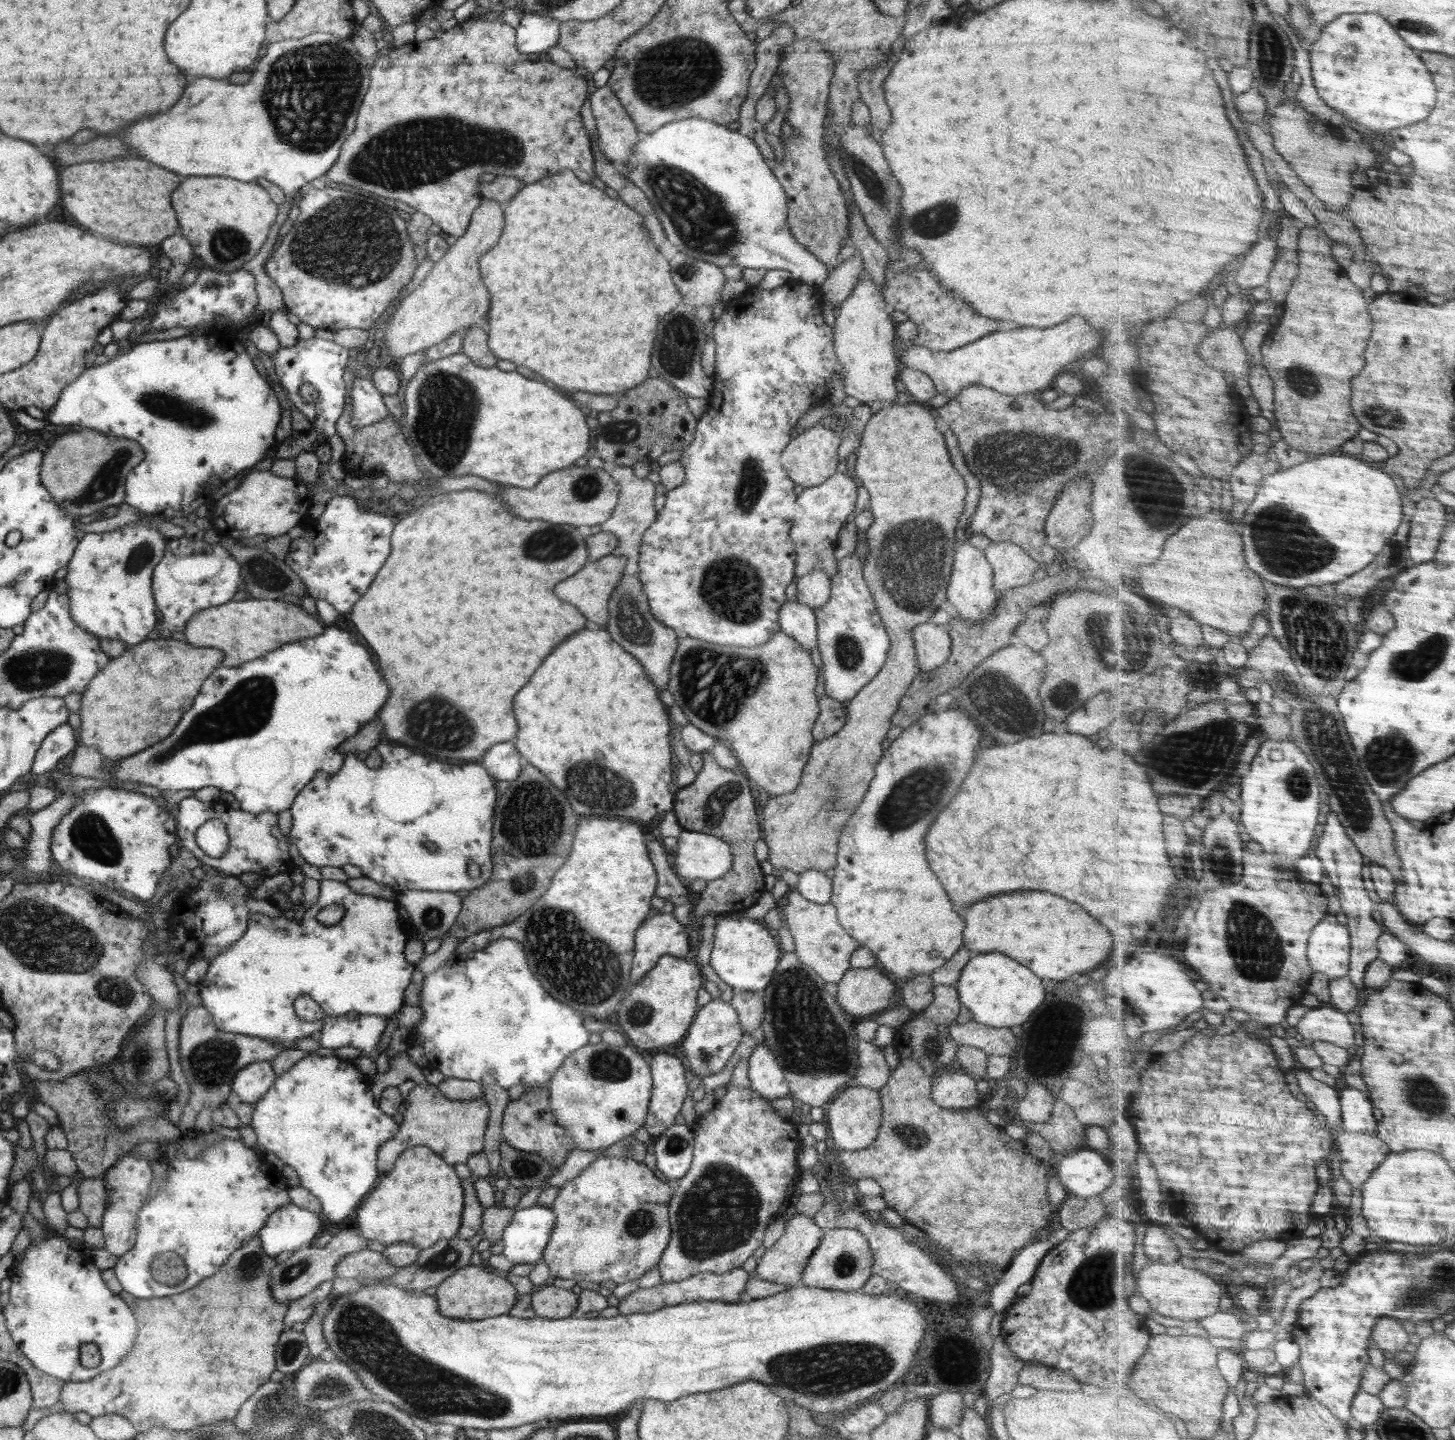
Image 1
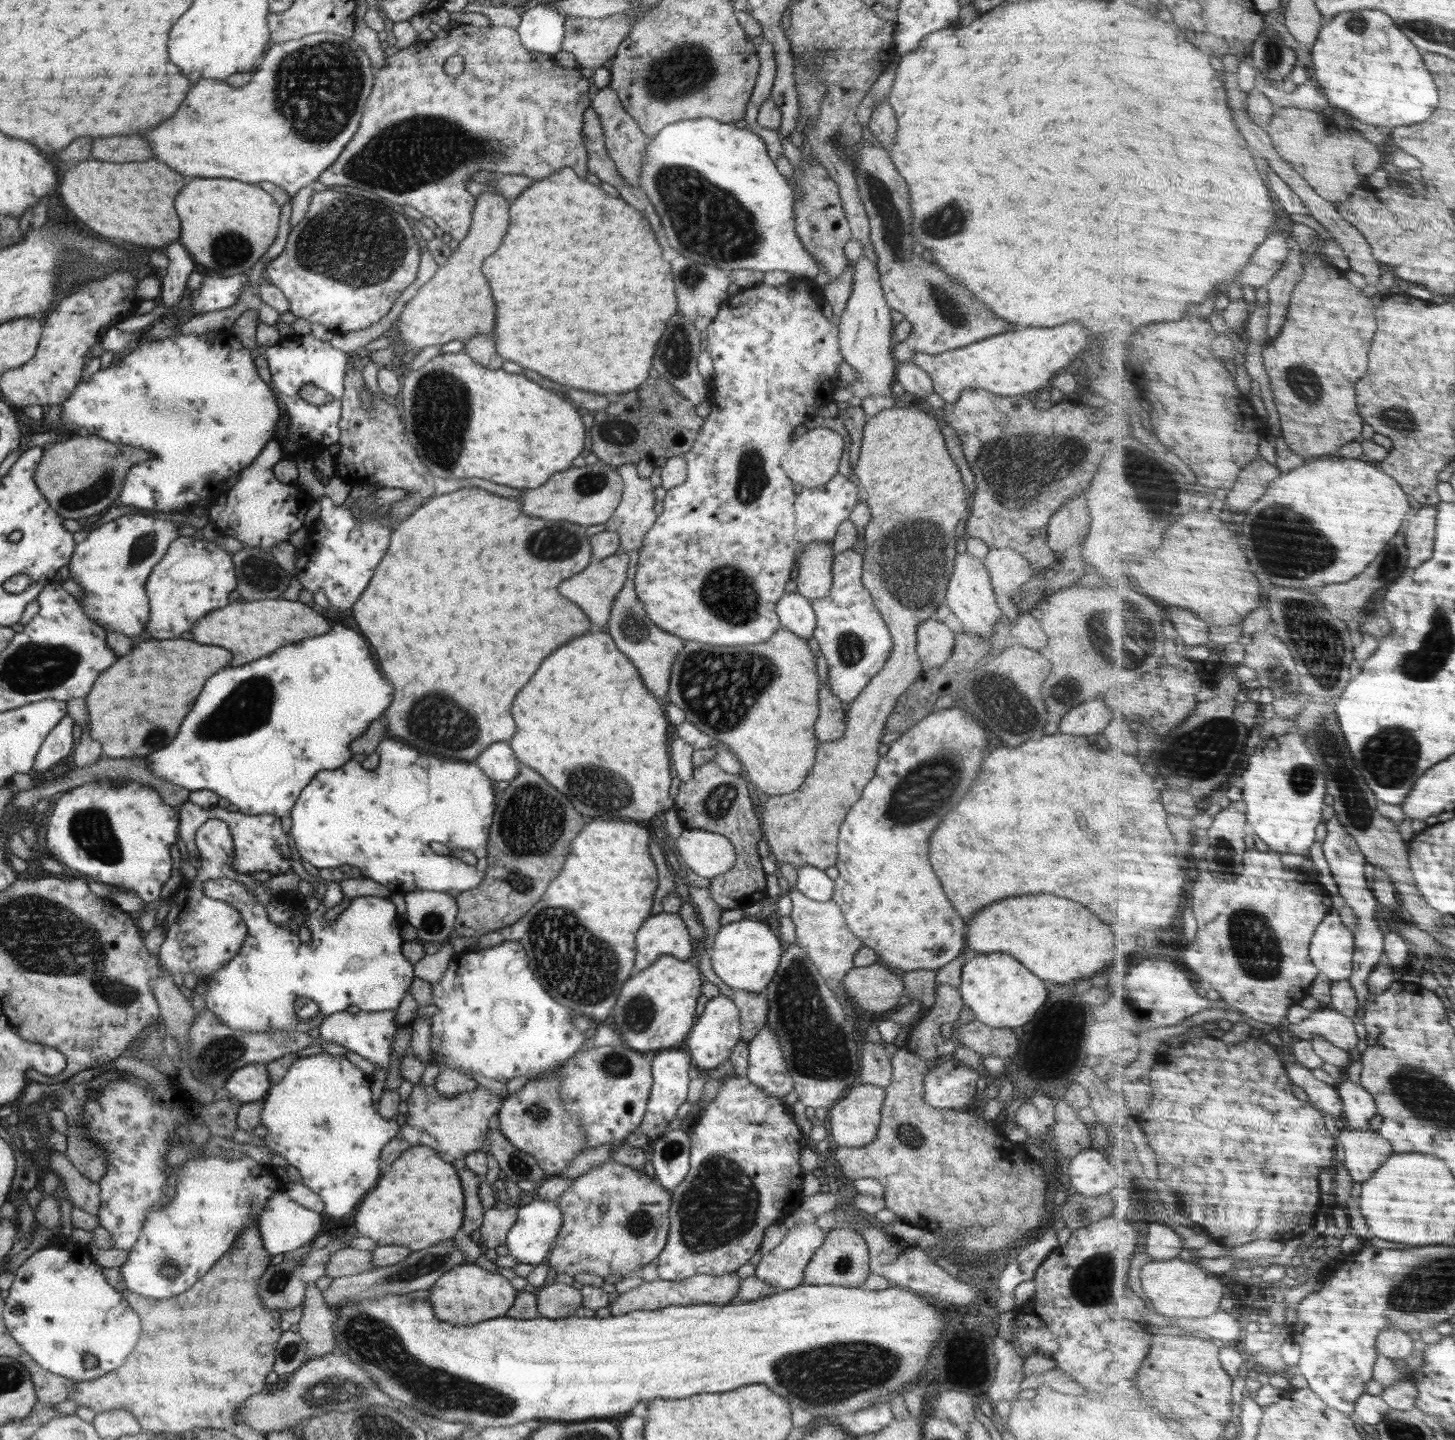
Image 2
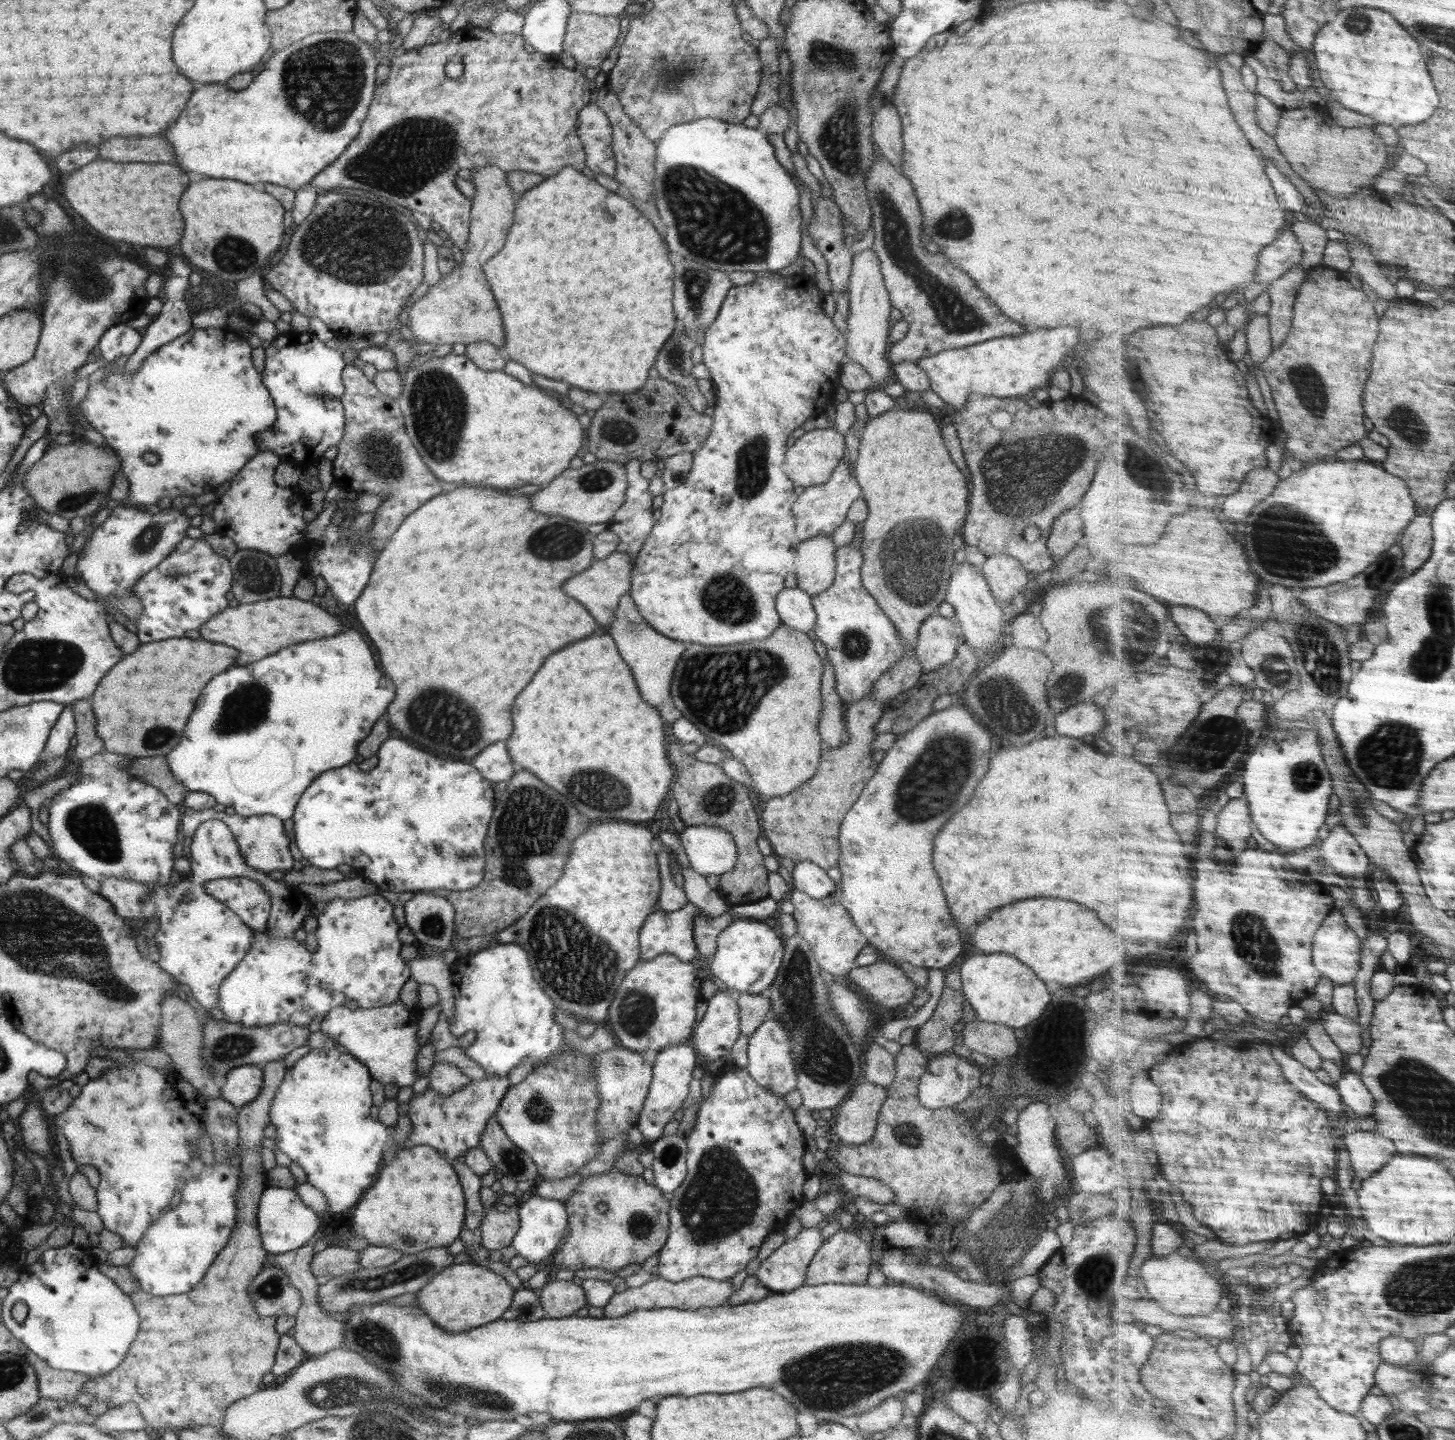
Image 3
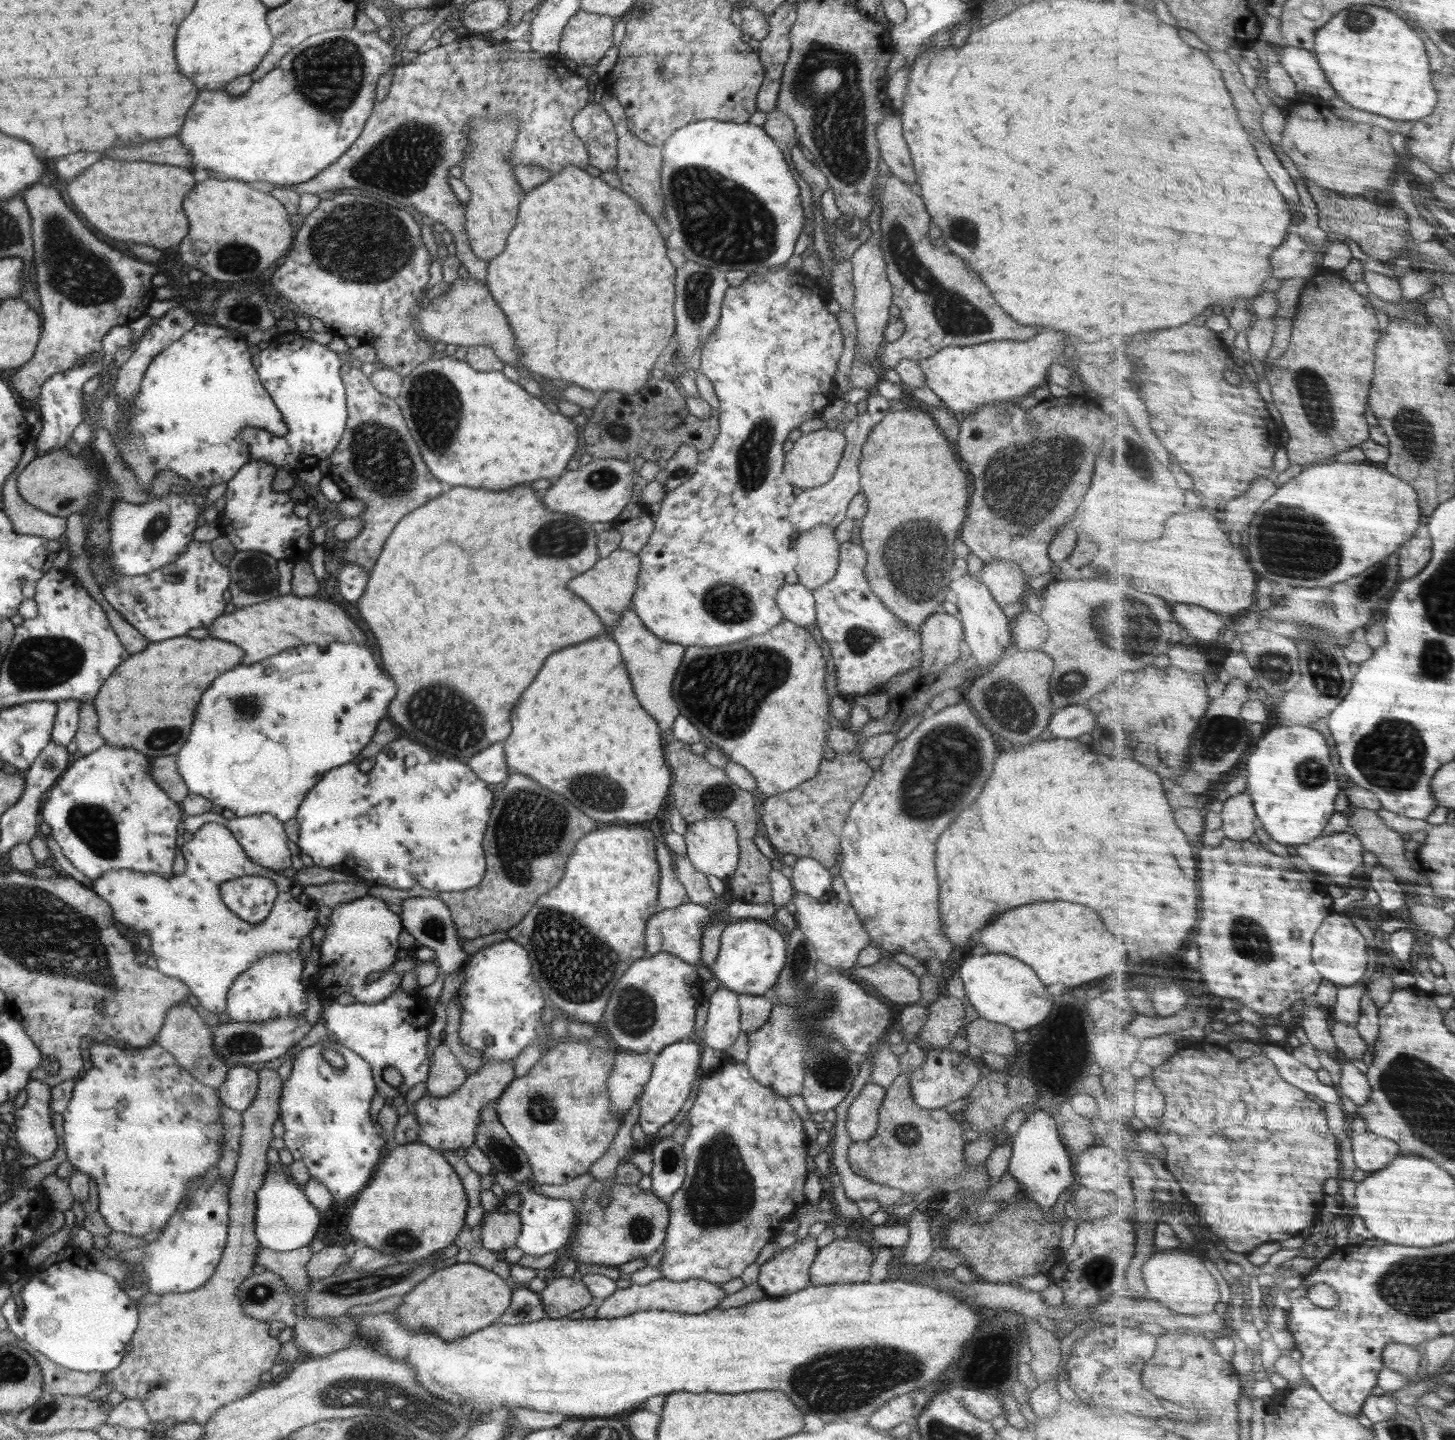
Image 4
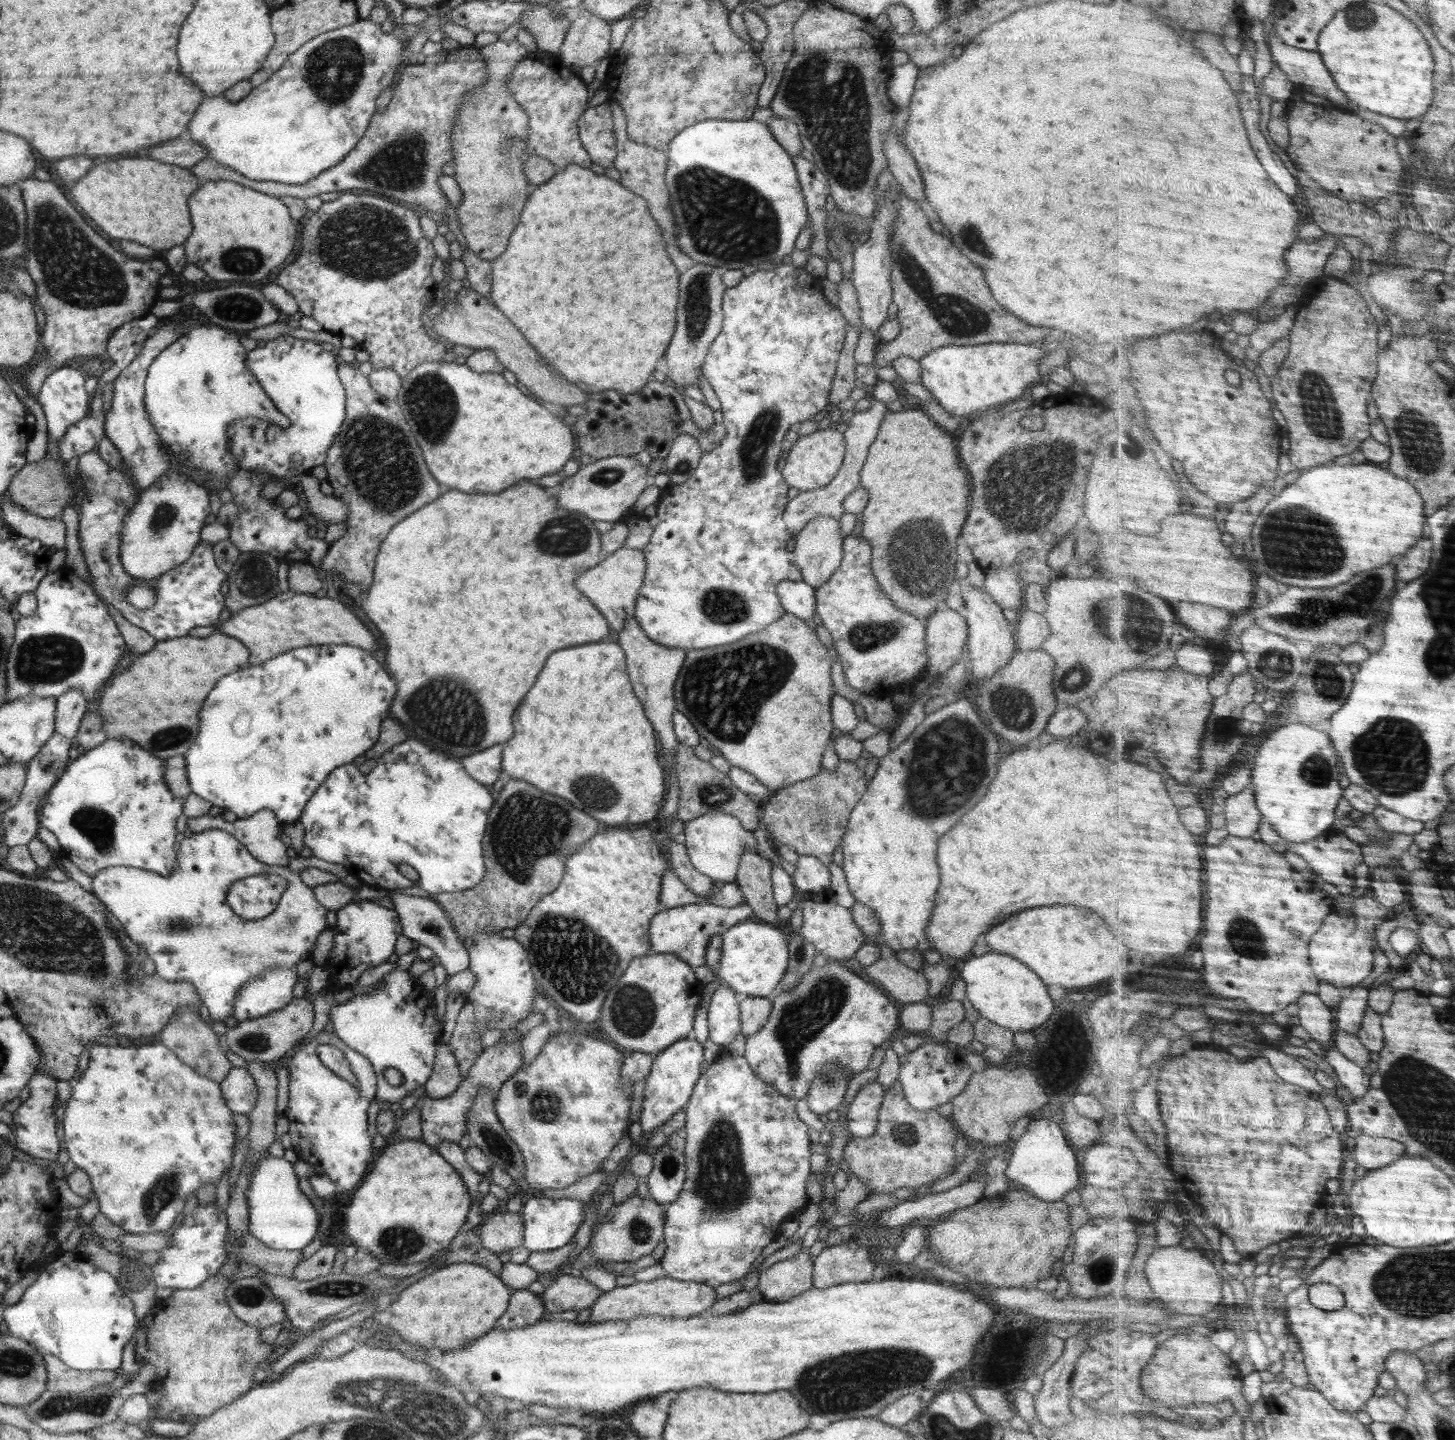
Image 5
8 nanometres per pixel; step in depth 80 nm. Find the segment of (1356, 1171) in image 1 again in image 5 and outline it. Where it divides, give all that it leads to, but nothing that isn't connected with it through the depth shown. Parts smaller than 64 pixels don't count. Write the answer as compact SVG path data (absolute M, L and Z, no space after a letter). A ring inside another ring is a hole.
M1362 1133L1356 1137L1356 1161L1361 1166L1378 1170L1394 1164L1406 1154L1408 1147L1393 1138L1376 1137Z

